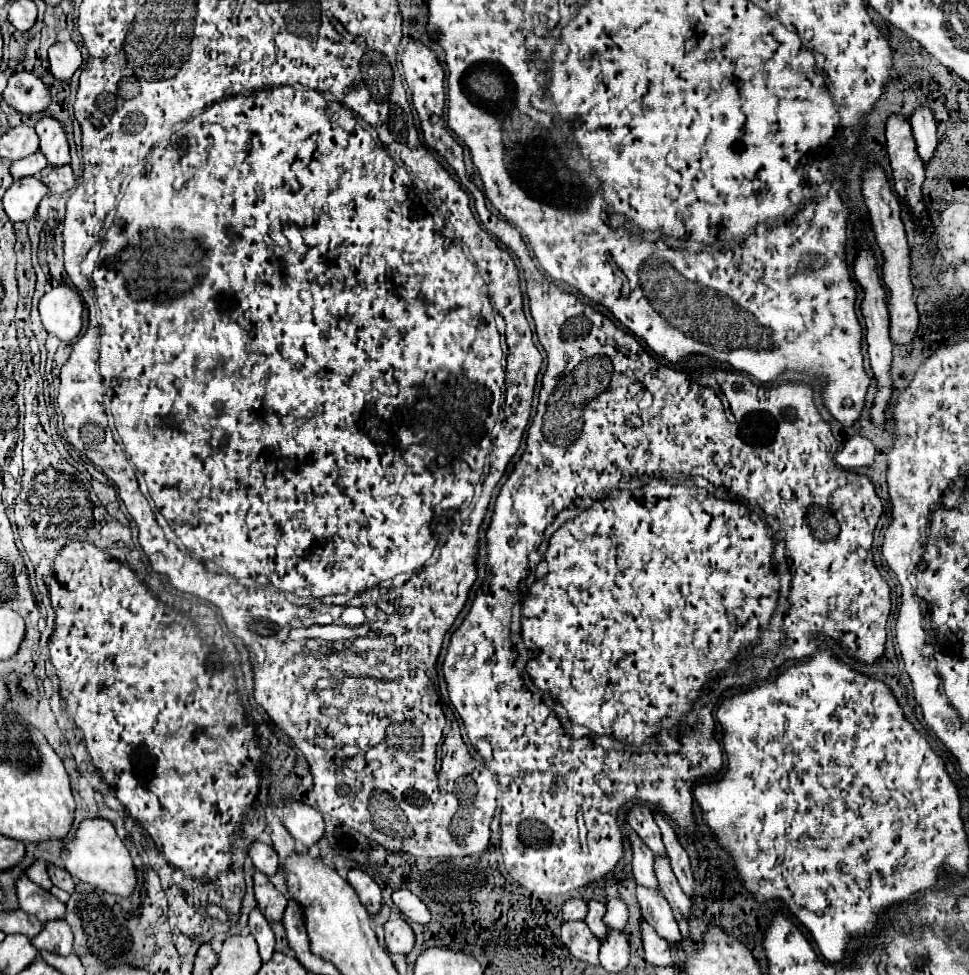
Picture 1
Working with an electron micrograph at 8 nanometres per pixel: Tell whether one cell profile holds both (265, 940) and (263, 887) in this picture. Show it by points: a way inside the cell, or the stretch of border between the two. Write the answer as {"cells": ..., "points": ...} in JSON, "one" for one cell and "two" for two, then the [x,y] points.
{"cells":"two","points":[[257,907],[260,909],[260,912],[264,914],[266,920],[268,920],[268,922],[270,923]]}

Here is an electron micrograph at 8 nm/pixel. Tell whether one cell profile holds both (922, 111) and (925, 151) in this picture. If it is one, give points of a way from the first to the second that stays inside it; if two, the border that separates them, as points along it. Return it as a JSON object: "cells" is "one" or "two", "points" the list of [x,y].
{"cells":"one","points":[[919,119]]}

